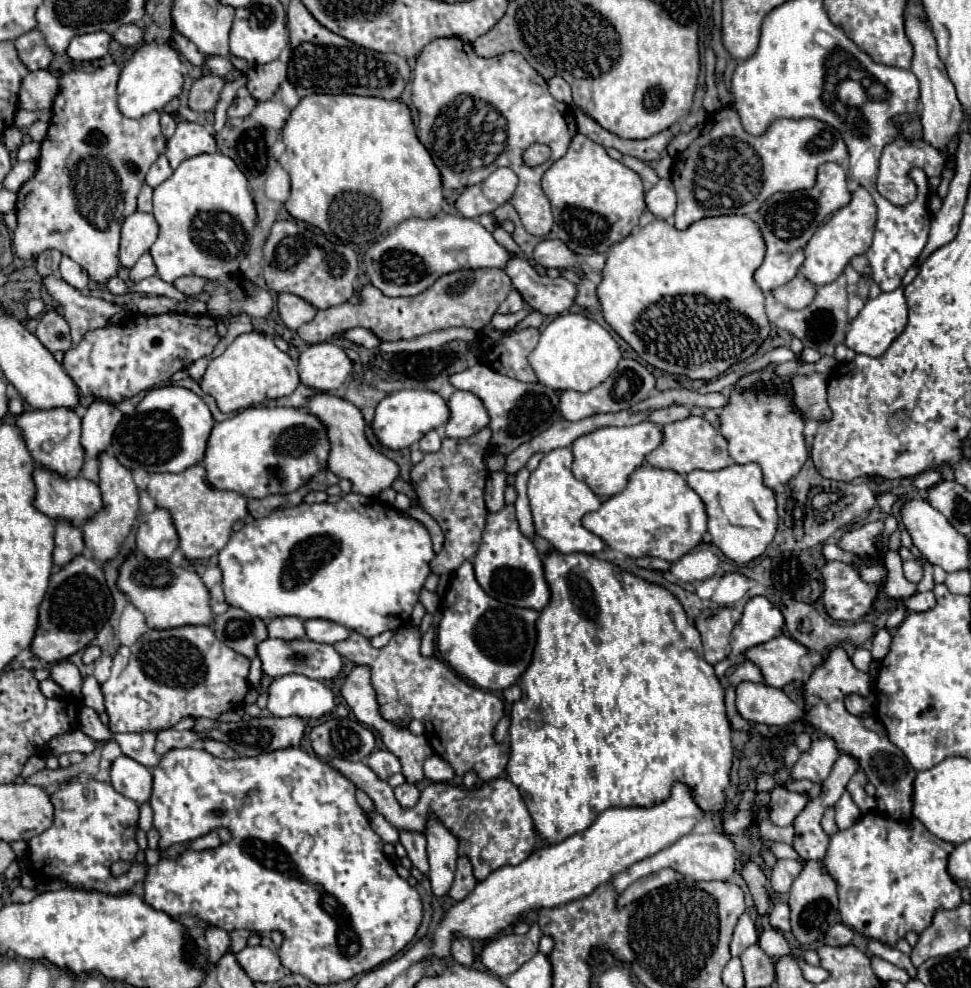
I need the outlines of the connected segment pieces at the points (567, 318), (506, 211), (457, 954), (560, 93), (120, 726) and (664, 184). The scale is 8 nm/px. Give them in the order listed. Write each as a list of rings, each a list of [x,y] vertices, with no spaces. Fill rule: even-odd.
[[[561,314],[551,324],[541,330],[537,348],[529,354],[529,364],[533,366],[537,380],[553,390],[575,390],[589,392],[601,384],[617,368],[621,352],[613,336],[601,328],[595,320],[581,314]]]
[[[507,202],[507,204],[503,204],[503,206],[499,206],[495,212],[493,212],[493,216],[497,218],[497,222],[503,222],[503,220],[511,220],[513,224],[519,224],[519,216],[517,216],[517,212],[513,210],[513,206]]]
[[[453,936],[451,954],[453,954],[453,958],[455,958],[459,964],[463,964],[463,966],[471,966],[471,964],[473,964],[473,952],[471,952],[469,938]]]
[[[561,76],[549,78],[547,84],[549,84],[549,92],[551,92],[553,98],[557,98],[559,102],[565,102],[565,104],[571,102],[571,88],[569,88],[569,84]]]
[[[179,626],[167,630],[149,630],[135,644],[121,646],[113,656],[111,676],[101,686],[105,696],[105,712],[109,714],[109,728],[117,732],[159,732],[163,728],[175,726],[179,720],[191,718],[217,718],[219,714],[243,704],[243,696],[249,688],[247,684],[249,660],[221,640],[215,638],[209,626]]]
[[[661,178],[645,194],[645,206],[657,218],[671,216],[675,212],[675,190],[673,190],[673,182],[669,178]]]

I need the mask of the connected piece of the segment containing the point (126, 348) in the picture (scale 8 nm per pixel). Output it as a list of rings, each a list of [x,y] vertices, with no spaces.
[[[179,312],[159,316],[139,314],[127,326],[115,324],[85,334],[77,346],[65,352],[63,366],[83,396],[119,402],[155,388],[177,370],[189,368],[197,358],[209,356],[217,342],[219,336],[211,316],[189,316]]]

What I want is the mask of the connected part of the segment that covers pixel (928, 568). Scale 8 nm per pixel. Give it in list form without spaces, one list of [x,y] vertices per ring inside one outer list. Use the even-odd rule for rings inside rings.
[[[929,562],[925,563],[923,566],[923,578],[917,584],[918,592],[926,592],[933,590],[935,585],[933,580],[933,565]]]

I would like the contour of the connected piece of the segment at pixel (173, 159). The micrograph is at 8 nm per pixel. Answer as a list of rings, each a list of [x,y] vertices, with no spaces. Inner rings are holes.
[[[179,122],[175,134],[167,140],[167,160],[171,168],[177,168],[183,160],[203,154],[203,152],[215,152],[215,138],[209,128],[195,124],[195,122]]]

